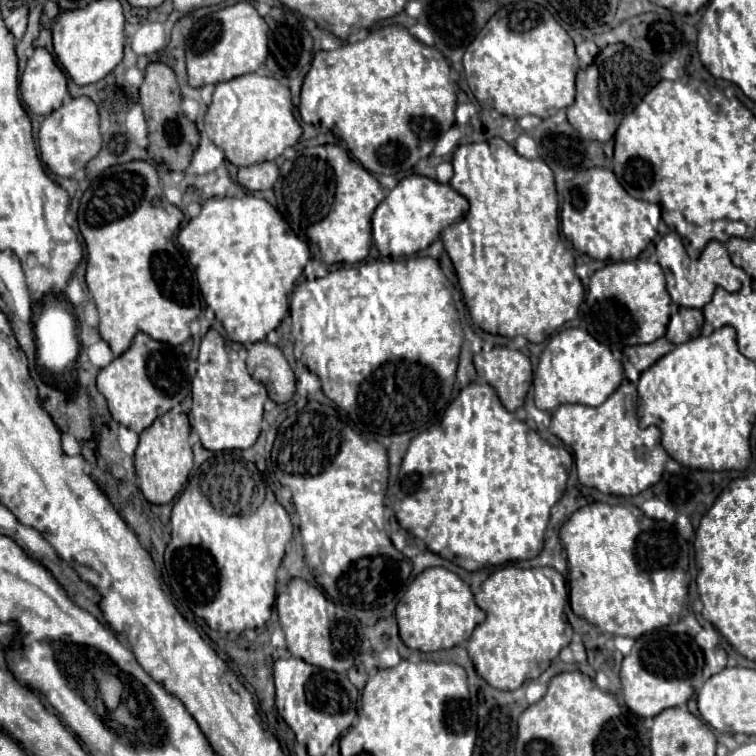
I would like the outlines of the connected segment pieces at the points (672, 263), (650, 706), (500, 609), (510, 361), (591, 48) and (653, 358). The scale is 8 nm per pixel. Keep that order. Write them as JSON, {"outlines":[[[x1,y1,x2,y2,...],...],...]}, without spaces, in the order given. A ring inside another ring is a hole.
{"outlines":[[[672,231,656,243,656,259,658,259,660,267,664,269,666,283,668,283,668,293,670,293,672,301,678,307,702,309,712,299,712,293,714,293,716,287,724,287,726,291,734,293,734,291,740,291,746,281,752,281,744,273,744,269,732,265,728,251,718,241,710,241,706,245,706,249,702,251,700,259,688,259,688,253,684,251,684,245,682,245,680,237]],[[656,629,648,635,642,635,636,639,630,655,624,657,620,669,624,701,628,709,640,717,656,717,668,707,684,707,694,695,694,673,698,671,698,679,704,681,700,665,702,651,688,635,670,633,668,629]],[[516,564,506,565,482,583,474,599,486,613,486,621,474,629,466,649,476,673,496,689,514,691,524,681,538,679,558,657,560,649,570,643,564,615,568,603,566,583,550,567,523,569]],[[494,347,482,359,482,377,496,389,502,405,516,411,524,405,526,393,532,385,530,359,514,349]],[[582,41,582,43,576,47,576,53,578,53,580,65,582,65,582,67,588,67,588,65,594,61,594,57,596,57,598,47,596,47,596,43,592,43,592,41]],[[658,339,648,345,626,346,623,349,624,376,632,383,637,383,643,371,654,365,662,355,670,353,674,345,668,339]]]}

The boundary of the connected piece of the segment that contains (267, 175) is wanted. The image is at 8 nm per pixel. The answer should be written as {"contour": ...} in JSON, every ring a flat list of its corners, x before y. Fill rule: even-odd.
{"contour":[[264,161,264,163,250,165,250,167,242,167,242,169,238,169,236,179,242,187,246,187,250,191,272,189,278,179,278,165,274,161]]}

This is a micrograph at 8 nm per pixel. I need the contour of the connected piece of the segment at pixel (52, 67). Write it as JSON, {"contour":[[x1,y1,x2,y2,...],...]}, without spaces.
{"contour":[[44,47,34,49,34,55,28,59,26,69,22,73,22,79,20,79,20,96,26,109,34,115,44,115,46,117,64,103,66,93,68,93,66,91,66,75,54,63,52,55]]}

